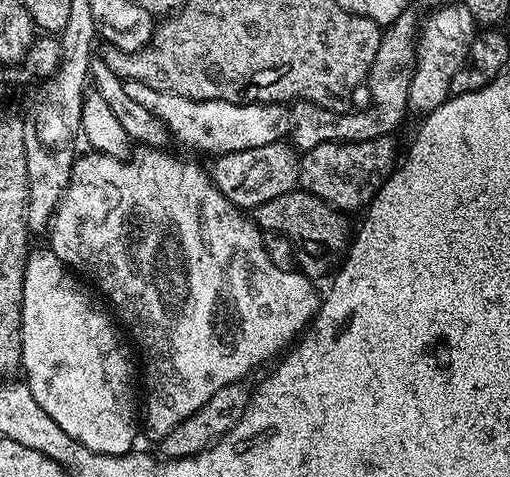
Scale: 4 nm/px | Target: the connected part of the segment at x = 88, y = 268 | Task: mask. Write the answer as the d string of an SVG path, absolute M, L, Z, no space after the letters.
M94 151L87 152L88 154L86 157L78 156L76 160L74 160L73 170L69 176L69 186L66 187L65 194L61 196L61 201L58 202L56 206L52 222L47 230L47 238L49 237L49 241L47 241L48 248L52 249L55 256L57 256L57 258L59 258L64 265L69 266L70 270L72 270L74 274L80 275L86 282L89 280L94 281L94 283L97 284L98 291L101 292L111 304L113 304L114 310L112 309L112 312L115 314L116 320L123 326L123 329L123 324L125 324L126 330L124 329L124 332L127 334L127 337L127 332L129 332L130 337L128 337L128 340L130 342L133 340L134 343L137 344L138 351L141 352L141 361L139 357L139 373L140 376L141 373L143 376L145 376L145 389L143 385L143 433L144 436L146 433L146 435L153 440L153 443L161 442L161 440L164 439L164 437L167 436L168 433L175 428L175 426L177 426L179 423L183 423L195 411L199 411L199 407L203 407L203 403L207 403L207 399L211 399L211 395L215 395L215 391L219 391L228 385L238 384L238 382L240 382L242 379L245 379L245 376L247 376L252 369L259 368L264 361L270 360L269 362L272 362L274 358L276 358L278 354L280 354L282 350L284 350L286 346L288 346L290 342L292 342L294 338L296 338L298 334L300 334L302 330L304 330L306 326L310 324L310 322L312 322L313 317L317 314L319 308L319 293L317 297L317 289L315 286L313 286L316 284L314 284L310 278L306 277L305 274L300 271L294 271L293 269L280 269L279 267L275 267L275 263L271 263L263 244L262 230L258 229L256 224L254 224L250 218L248 221L248 219L245 218L248 216L246 216L242 210L238 209L237 206L232 205L232 203L230 203L229 200L224 197L224 195L222 195L222 193L219 192L215 186L213 186L212 176L210 176L206 170L204 173L199 166L192 165L192 163L189 161L180 161L179 158L172 157L171 154L165 152L169 151L145 151L142 152L145 153L142 155L142 157L138 157L137 155L126 161L120 161L117 158L112 158L111 155L97 153Z

